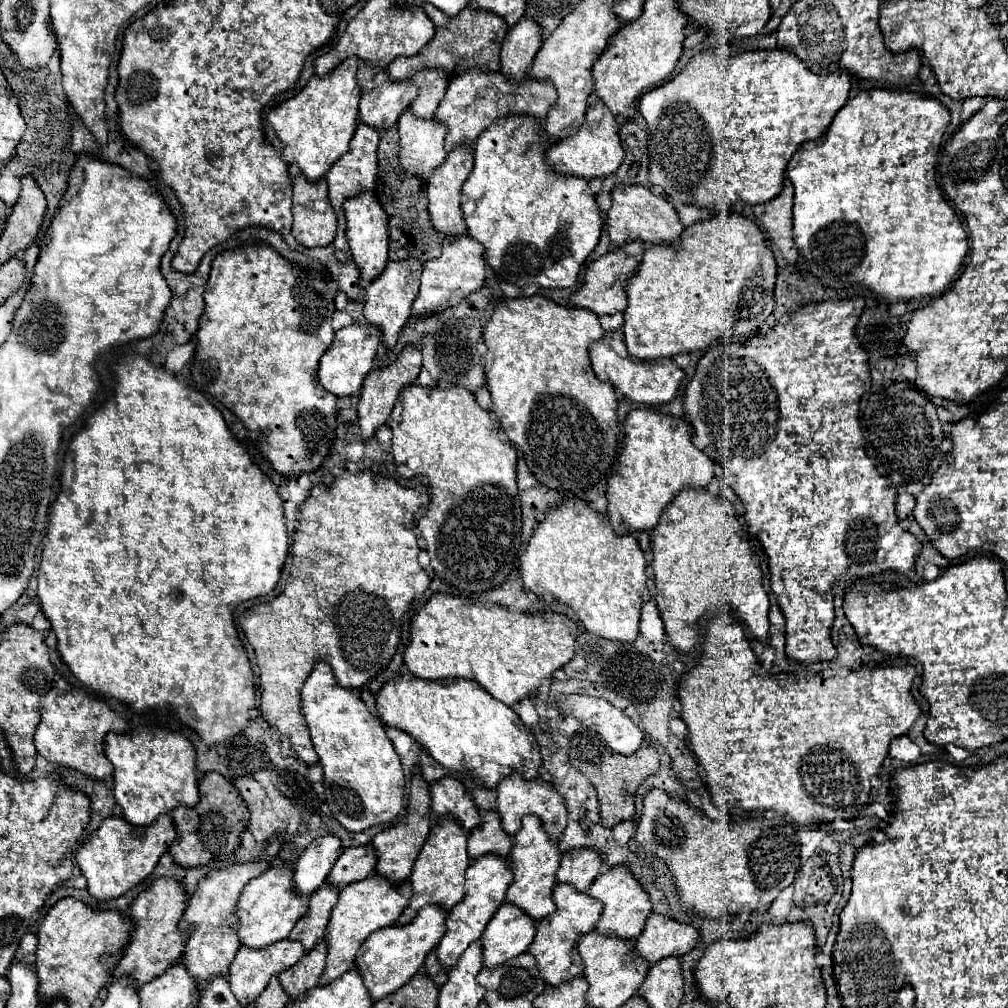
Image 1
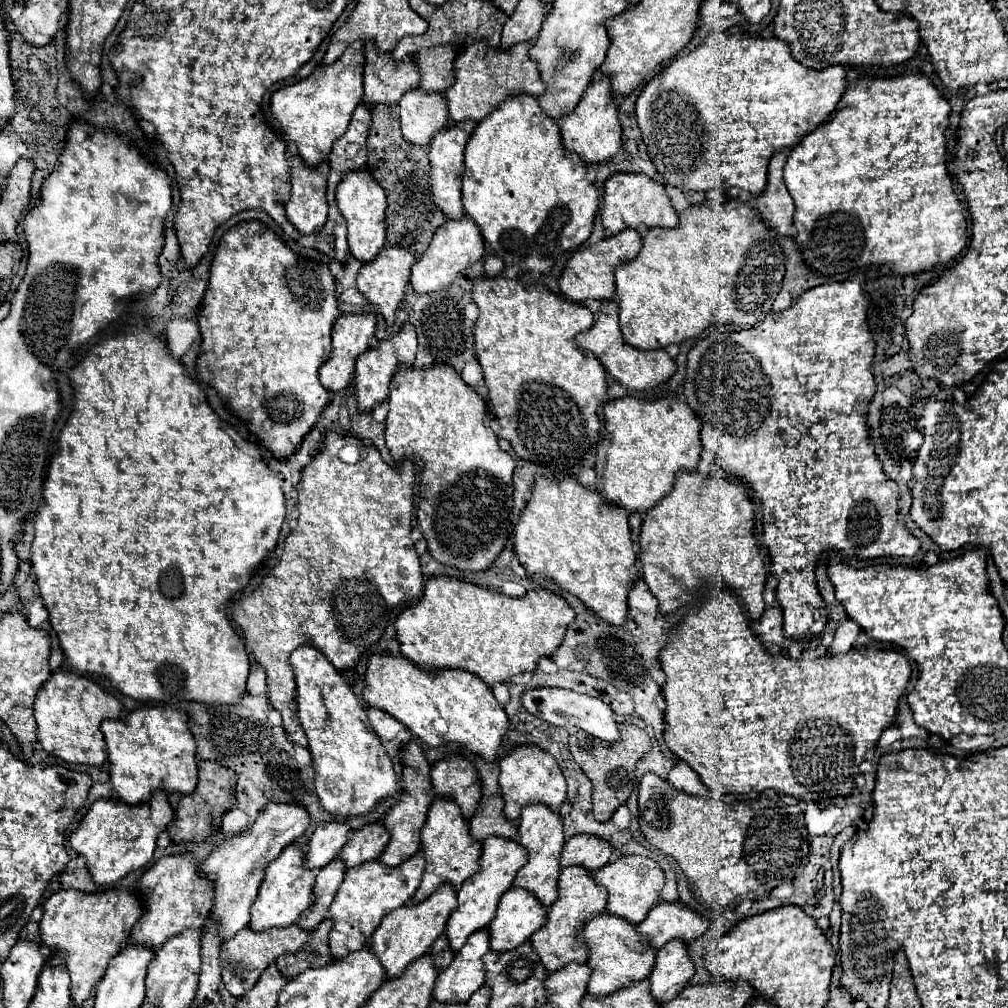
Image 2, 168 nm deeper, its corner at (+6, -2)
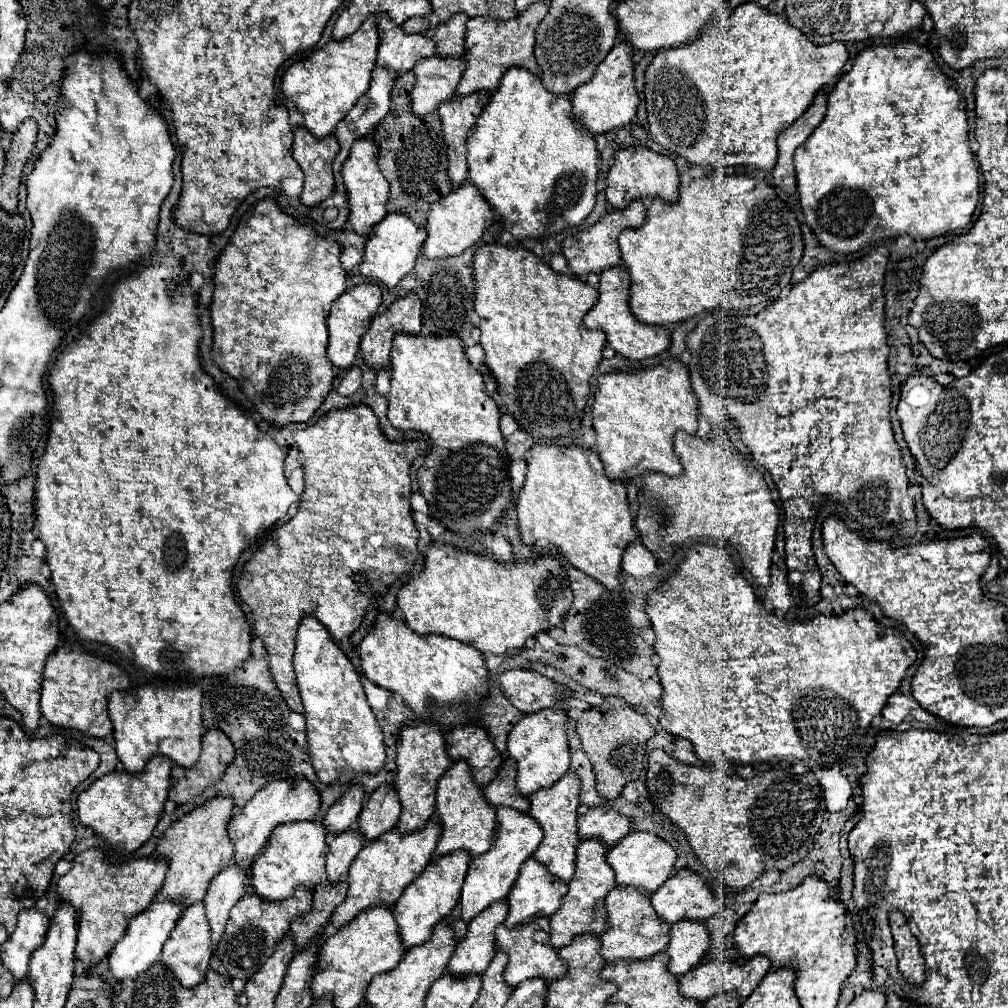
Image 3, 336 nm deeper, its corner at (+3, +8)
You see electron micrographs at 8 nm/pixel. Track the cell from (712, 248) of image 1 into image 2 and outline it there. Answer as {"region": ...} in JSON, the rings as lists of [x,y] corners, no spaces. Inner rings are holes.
{"region":[[[732,198],[688,206],[680,212],[680,224],[676,228],[650,228],[642,238],[638,256],[616,266],[616,294],[624,340],[634,348],[654,350],[666,348],[668,344],[680,344],[686,338],[696,338],[710,324],[736,324],[748,328],[770,312],[782,286],[786,272],[784,264],[786,260],[774,230],[770,230],[748,204]]]}

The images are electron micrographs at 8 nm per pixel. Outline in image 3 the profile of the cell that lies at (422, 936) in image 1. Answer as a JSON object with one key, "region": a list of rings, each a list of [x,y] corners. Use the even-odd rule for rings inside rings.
{"region":[[[453,852],[453,856],[445,856],[445,860],[437,860],[437,864],[429,864],[423,870],[423,876],[405,888],[401,898],[391,908],[405,950],[427,942],[433,934],[435,924],[439,924],[457,906],[461,884],[467,874],[467,866],[469,866],[469,856],[465,856],[465,852]]]}

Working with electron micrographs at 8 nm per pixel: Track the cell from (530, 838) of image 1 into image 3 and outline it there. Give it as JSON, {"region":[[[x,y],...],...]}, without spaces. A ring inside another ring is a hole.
{"region":[[[567,772],[557,784],[549,788],[541,788],[531,796],[529,816],[533,816],[543,830],[543,840],[531,858],[543,864],[549,870],[549,874],[557,876],[565,884],[571,882],[575,872],[575,850],[579,844],[577,826],[575,826],[577,808],[579,808],[579,780],[571,772]]]}

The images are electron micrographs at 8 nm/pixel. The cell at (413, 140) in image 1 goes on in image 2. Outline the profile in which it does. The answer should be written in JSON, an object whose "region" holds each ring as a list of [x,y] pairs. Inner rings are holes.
{"region":[[[418,86],[400,98],[402,134],[412,144],[426,144],[448,124],[448,106],[442,94],[422,94]]]}

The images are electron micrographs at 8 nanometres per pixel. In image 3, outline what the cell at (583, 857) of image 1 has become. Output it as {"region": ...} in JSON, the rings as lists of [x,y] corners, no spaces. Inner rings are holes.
{"region":[[[589,808],[587,814],[577,818],[577,832],[581,840],[599,838],[605,846],[613,848],[617,840],[631,832],[631,822],[619,812],[609,812],[609,808]]]}

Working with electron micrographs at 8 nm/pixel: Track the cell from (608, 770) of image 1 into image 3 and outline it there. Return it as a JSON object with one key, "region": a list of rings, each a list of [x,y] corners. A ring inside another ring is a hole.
{"region":[[[607,696],[601,706],[583,712],[575,724],[575,732],[581,738],[583,750],[593,764],[597,792],[605,800],[615,800],[625,784],[639,778],[645,760],[645,744],[655,734],[649,720],[617,696]]]}

